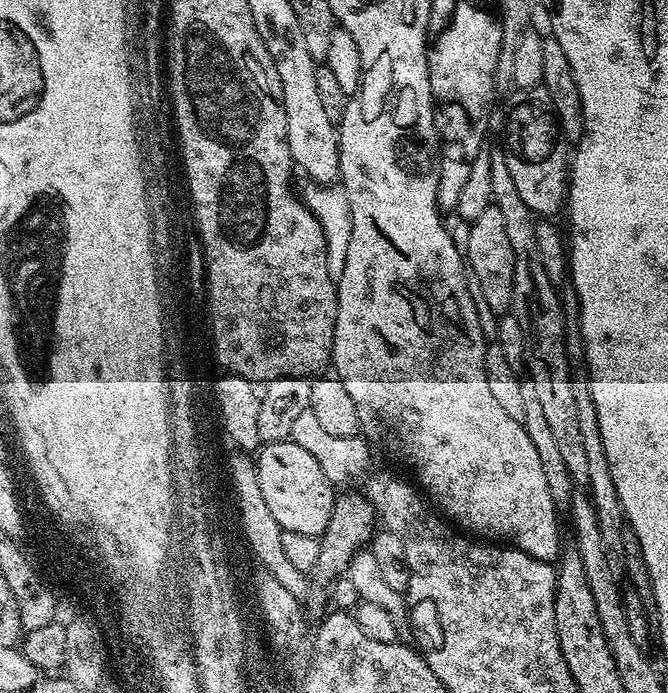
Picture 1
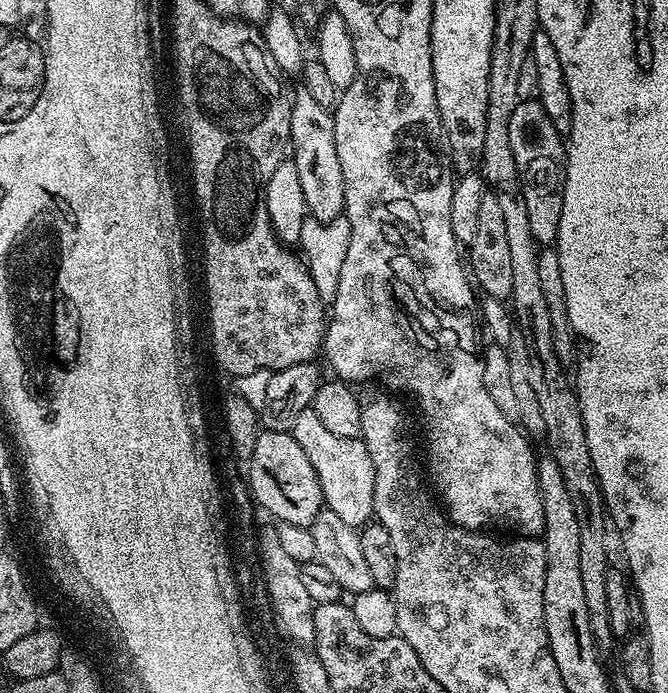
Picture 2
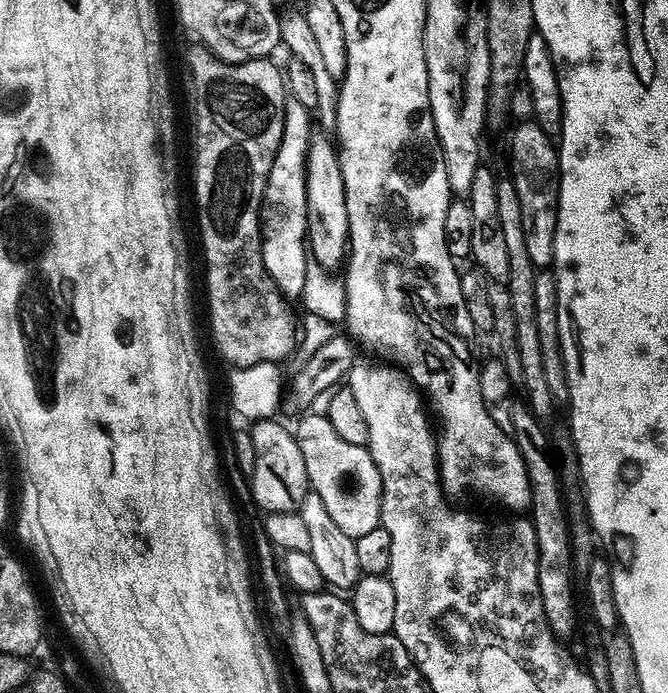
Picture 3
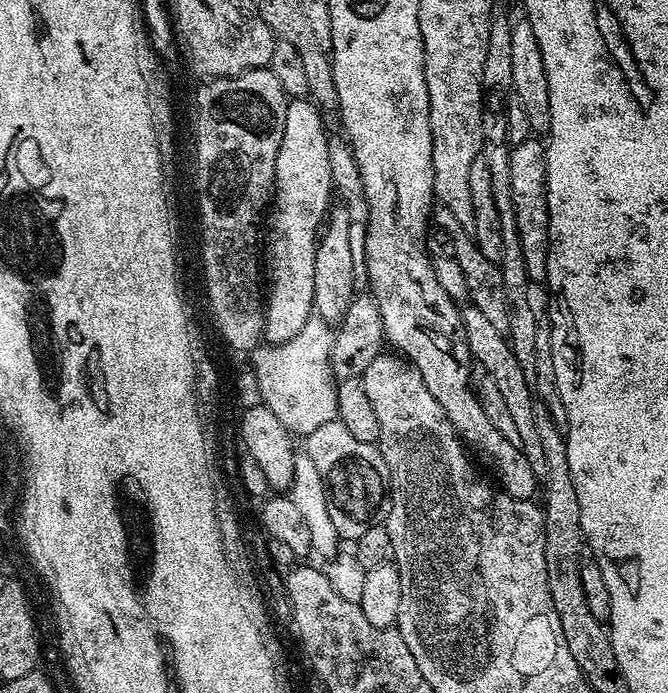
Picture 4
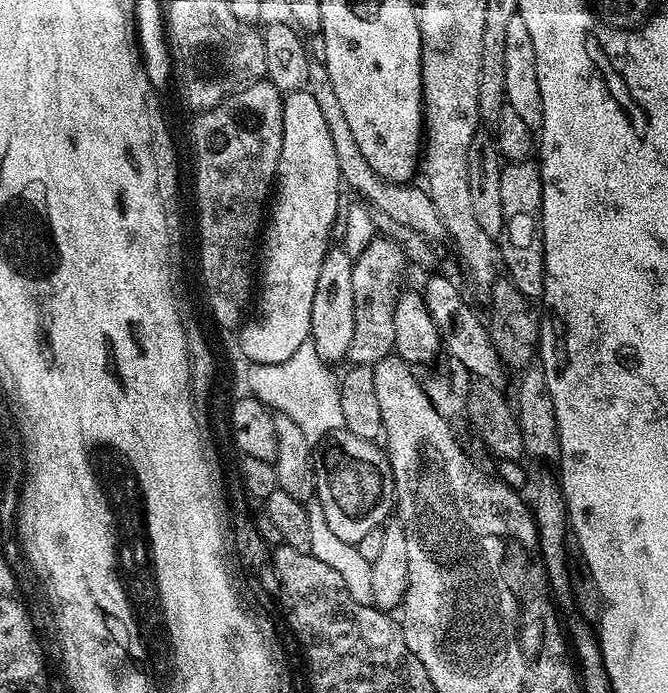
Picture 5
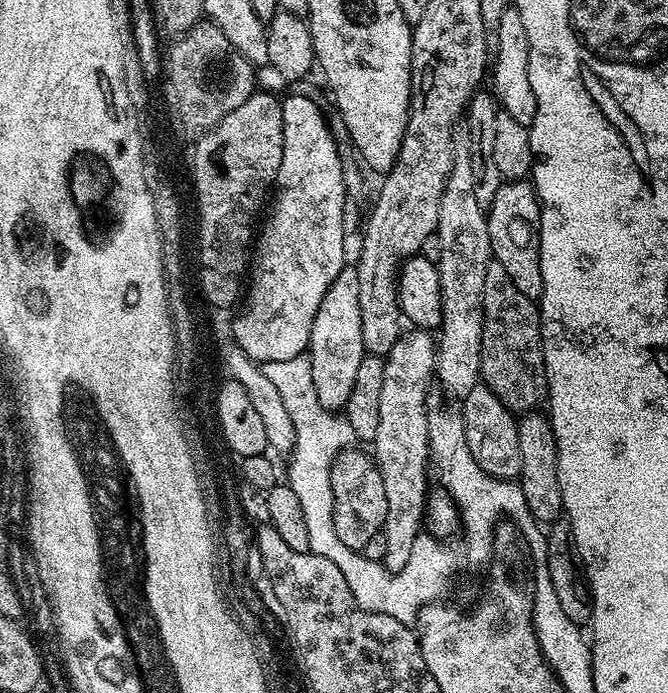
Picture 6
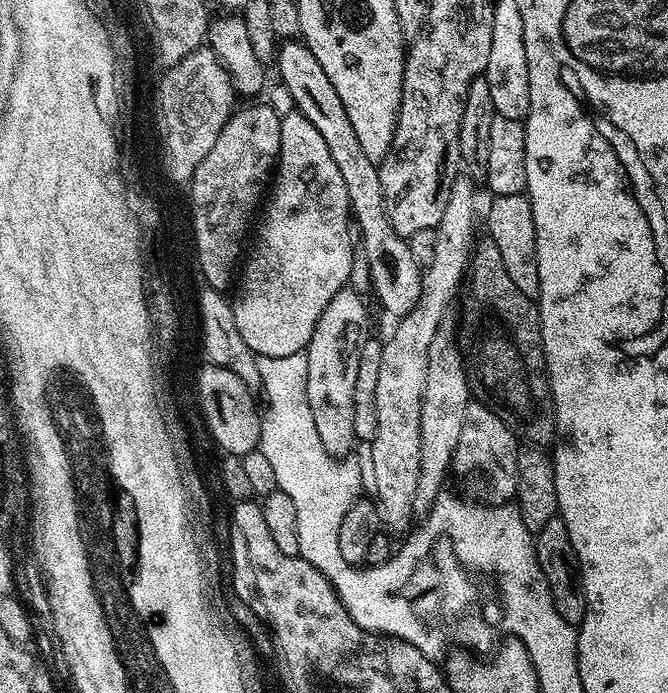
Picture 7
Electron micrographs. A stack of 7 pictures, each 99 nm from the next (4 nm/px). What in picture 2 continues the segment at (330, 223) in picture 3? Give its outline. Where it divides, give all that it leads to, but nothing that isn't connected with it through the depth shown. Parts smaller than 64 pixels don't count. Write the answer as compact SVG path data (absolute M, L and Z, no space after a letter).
M303 90L297 91L297 96L293 95L291 97L292 101L292 113L290 114L290 134L292 135L290 141L290 159L297 166L298 178L302 182L302 195L306 197L306 206L308 207L308 216L313 220L320 220L325 224L326 222L330 222L335 218L335 216L344 215L344 194L343 194L343 178L342 178L342 167L341 163L338 162L338 146L334 142L334 116L329 109L323 108L322 106L318 106L317 100L311 96L308 92Z

